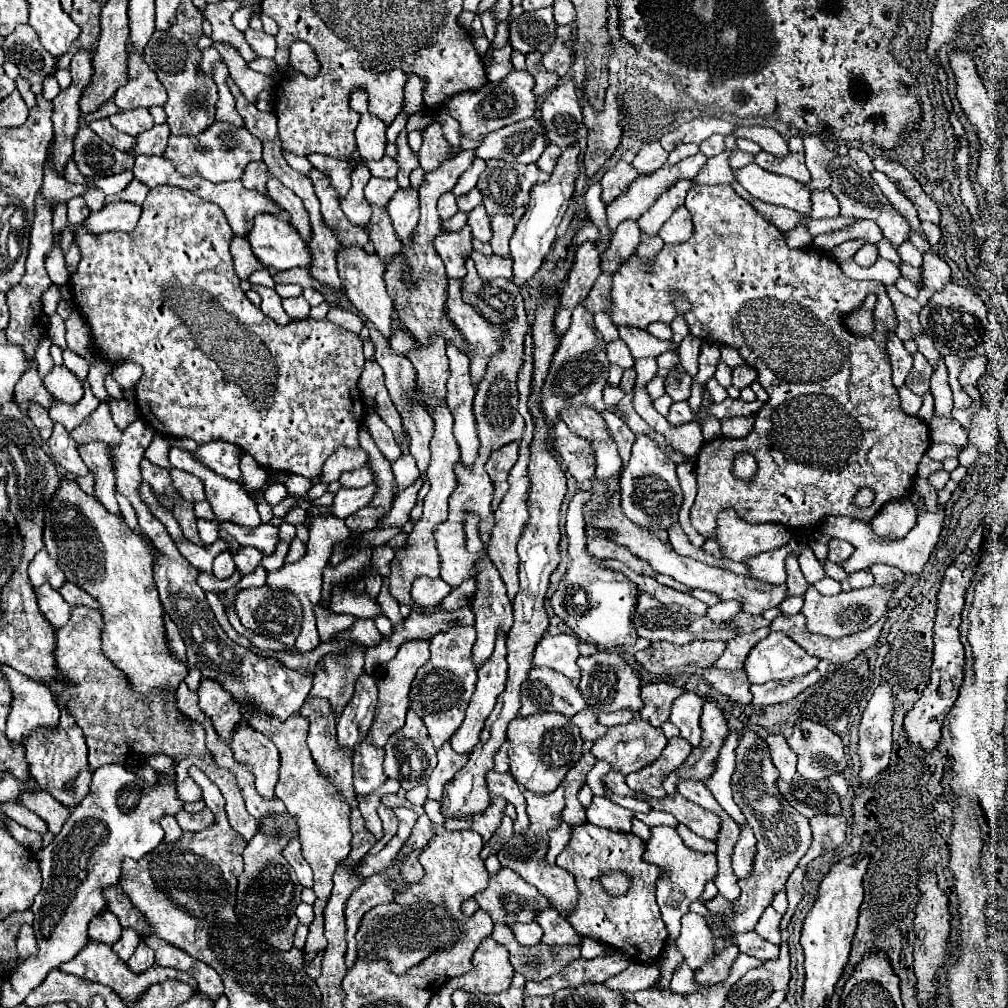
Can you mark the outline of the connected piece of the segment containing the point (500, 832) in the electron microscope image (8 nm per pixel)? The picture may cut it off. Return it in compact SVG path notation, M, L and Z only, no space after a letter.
M503 816L501 826L495 830L493 838L483 846L483 850L481 850L481 858L485 860L487 856L495 854L495 852L497 852L497 850L499 850L511 836L513 836L513 820L511 820L509 816Z

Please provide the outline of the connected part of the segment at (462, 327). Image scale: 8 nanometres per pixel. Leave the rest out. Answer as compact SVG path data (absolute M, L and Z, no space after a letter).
M461 280L447 282L445 310L449 320L463 334L465 344L469 346L471 380L473 380L473 386L477 388L477 384L483 380L487 372L487 364L491 356L501 352L503 328L489 324L481 314L477 314L469 304L461 300Z

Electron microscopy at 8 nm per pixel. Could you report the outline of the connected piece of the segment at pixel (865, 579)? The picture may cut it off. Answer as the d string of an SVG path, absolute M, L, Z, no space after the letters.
M869 570L853 572L853 574L849 574L849 584L851 584L851 588L869 588L869 586L873 586L873 574Z

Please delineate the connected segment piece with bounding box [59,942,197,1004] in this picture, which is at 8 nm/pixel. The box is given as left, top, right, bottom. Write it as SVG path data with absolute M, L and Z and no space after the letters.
M89 942L77 958L69 960L67 964L61 964L59 970L67 972L67 974L73 974L73 976L79 976L79 978L85 978L89 982L97 982L97 984L103 984L103 986L109 986L121 1000L123 1004L135 1004L143 994L145 990L151 986L151 984L157 984L157 982L165 982L165 980L179 980L179 982L185 982L189 984L193 990L197 990L197 984L193 980L193 976L187 976L185 972L179 972L179 970L173 970L173 968L159 968L159 966L153 966L149 968L147 972L141 972L141 974L133 974L129 970L129 966L119 960L119 956L107 946L107 944L97 944L97 942Z

